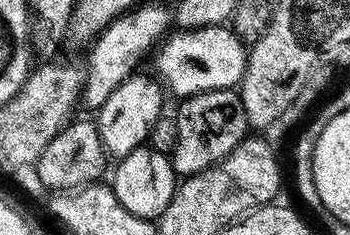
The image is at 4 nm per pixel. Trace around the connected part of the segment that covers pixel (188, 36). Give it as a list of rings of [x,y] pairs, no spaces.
[[[226,25],[175,32],[163,44],[155,58],[154,73],[158,81],[170,93],[172,90],[179,94],[180,99],[210,90],[230,90],[238,87],[246,72],[248,47],[235,35],[235,31]]]

